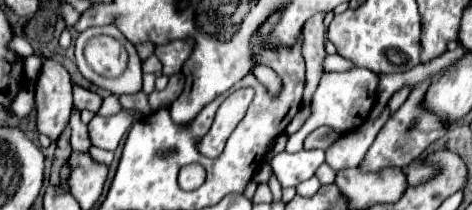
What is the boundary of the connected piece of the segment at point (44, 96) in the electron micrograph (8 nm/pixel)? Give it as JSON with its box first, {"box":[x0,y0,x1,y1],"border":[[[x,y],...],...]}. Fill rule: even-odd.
{"box":[36,61,72,141],"border":[[[46,61],[42,65],[36,83],[36,125],[38,131],[52,141],[68,123],[72,111],[72,83],[68,71],[58,61]]]}

